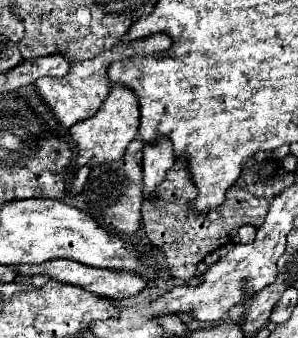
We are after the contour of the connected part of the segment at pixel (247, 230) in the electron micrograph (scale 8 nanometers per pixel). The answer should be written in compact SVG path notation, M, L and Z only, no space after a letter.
M243 225L243 227L237 231L233 243L251 243L251 241L255 239L255 231L257 231L257 229L251 227L251 225Z

